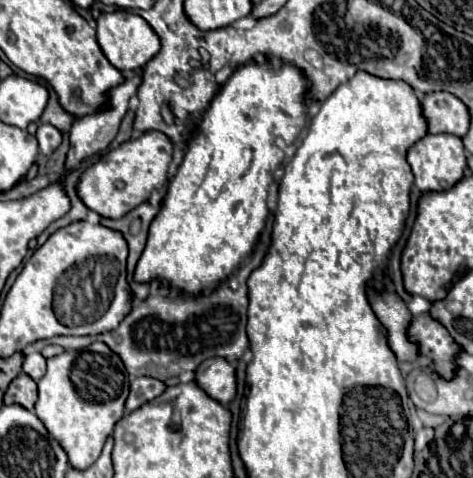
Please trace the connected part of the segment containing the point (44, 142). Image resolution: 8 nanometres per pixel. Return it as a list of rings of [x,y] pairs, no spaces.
[[[41,124],[35,138],[37,138],[39,150],[43,154],[53,154],[53,150],[61,144],[61,132],[51,124]]]

